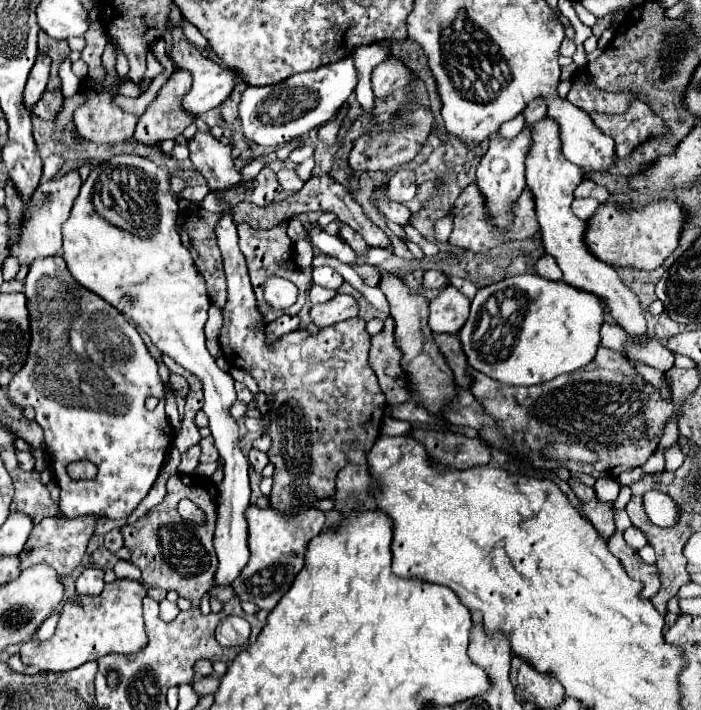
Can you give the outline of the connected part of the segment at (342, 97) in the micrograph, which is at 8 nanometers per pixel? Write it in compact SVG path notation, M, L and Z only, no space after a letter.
M341 59L331 65L323 65L315 71L305 71L291 75L283 83L265 87L247 87L239 103L239 117L243 123L243 133L257 145L279 147L295 137L327 123L347 101L357 85L357 71L353 59Z

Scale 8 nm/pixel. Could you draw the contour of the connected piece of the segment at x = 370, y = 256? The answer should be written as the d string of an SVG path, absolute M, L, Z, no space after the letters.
M367 247L367 263L369 265L379 265L383 261L387 261L391 257L391 249L383 249L383 247Z

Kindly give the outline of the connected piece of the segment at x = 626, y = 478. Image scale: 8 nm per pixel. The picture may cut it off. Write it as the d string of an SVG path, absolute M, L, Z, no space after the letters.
M637 467L621 473L621 475L617 477L617 480L623 486L630 486L635 481L640 480L643 475L643 469L641 467Z

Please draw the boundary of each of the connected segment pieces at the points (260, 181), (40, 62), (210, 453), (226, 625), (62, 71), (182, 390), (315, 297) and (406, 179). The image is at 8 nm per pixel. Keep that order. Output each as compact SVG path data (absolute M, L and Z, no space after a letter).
M263 167L261 173L255 177L253 191L247 191L247 193L235 191L235 195L231 193L227 197L227 203L229 205L237 205L239 201L249 201L249 203L255 203L255 205L267 205L279 193L281 193L281 185L277 181L277 175L269 167Z
M39 53L37 61L35 61L35 65L31 69L29 81L25 85L25 93L23 93L23 99L25 99L27 107L37 103L39 95L43 95L43 91L47 87L47 81L49 81L49 69L51 69L51 57Z
M205 437L205 439L201 439L199 441L199 447L201 447L201 457L199 457L199 461L203 461L203 463L211 463L211 461L217 461L217 449L213 447L213 443L211 443L211 437Z
M225 617L219 621L215 637L217 643L223 647L235 647L235 645L247 645L249 643L249 623L241 617Z
M67 57L59 68L59 76L62 81L62 93L65 98L78 93L81 87L81 80L73 73L71 64L71 60Z
M171 373L171 375L169 375L167 385L169 385L169 389L171 389L173 393L177 393L177 395L181 395L181 397L185 397L185 395L187 395L187 391L189 391L187 381L185 381L181 375L175 375L175 373Z
M311 287L309 289L309 301L311 305L319 305L319 303L327 303L329 299L333 299L337 293L325 287Z
M399 169L395 175L389 179L389 193L387 197L399 203L407 203L415 197L417 185L415 185L415 173L409 169Z

